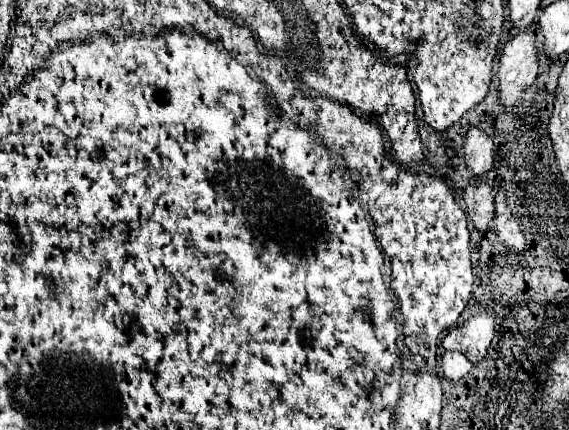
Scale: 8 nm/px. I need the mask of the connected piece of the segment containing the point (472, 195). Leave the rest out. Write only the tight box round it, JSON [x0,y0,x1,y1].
[462,181,496,233]

